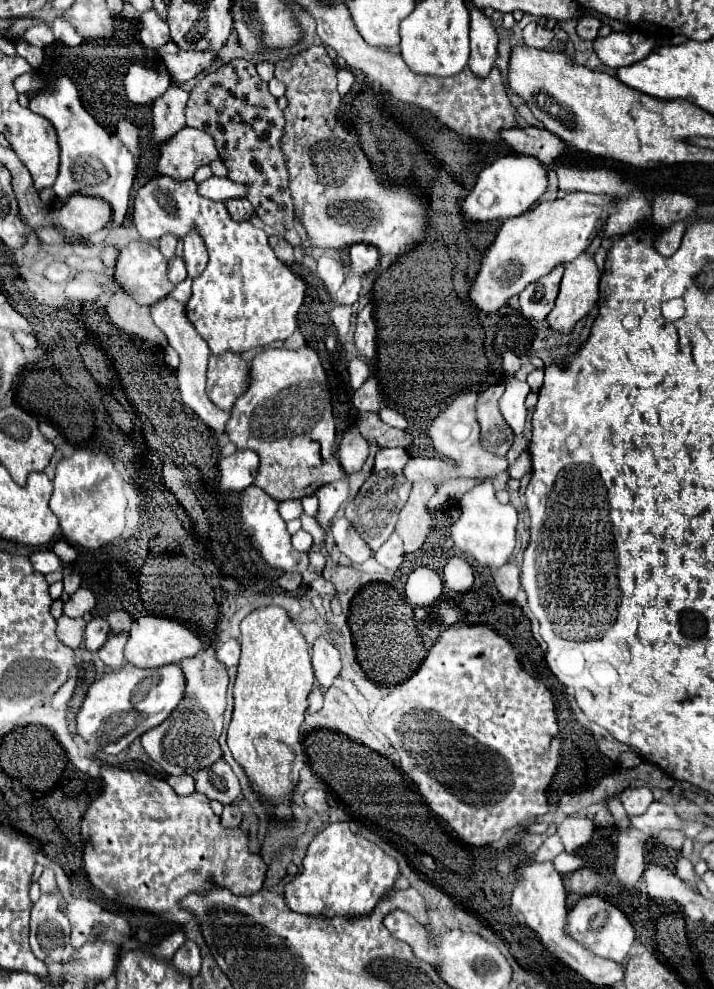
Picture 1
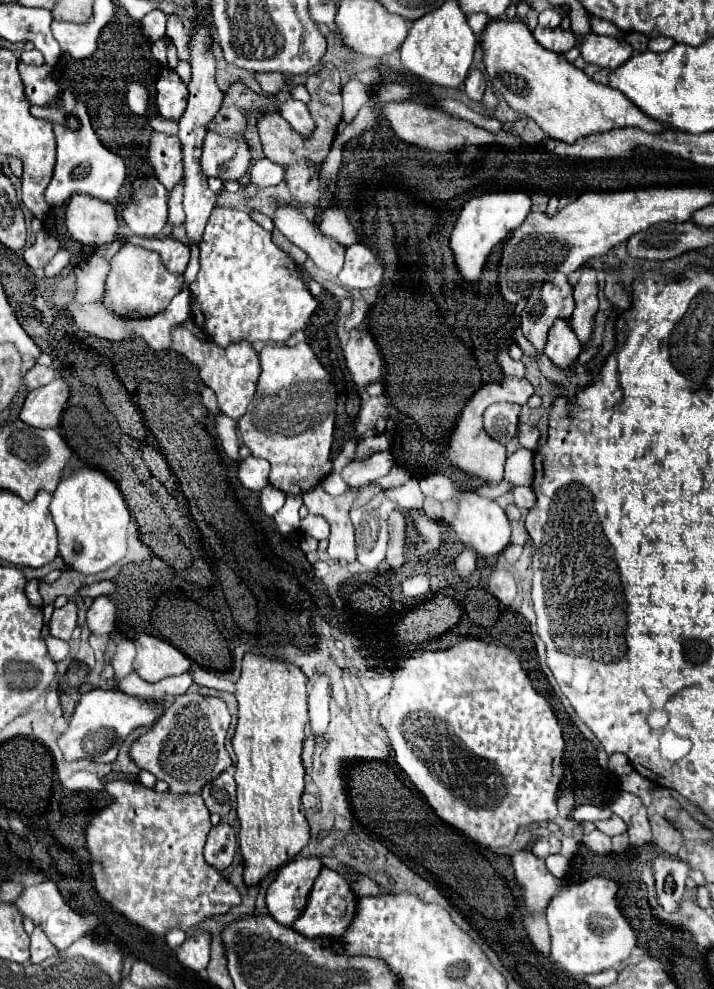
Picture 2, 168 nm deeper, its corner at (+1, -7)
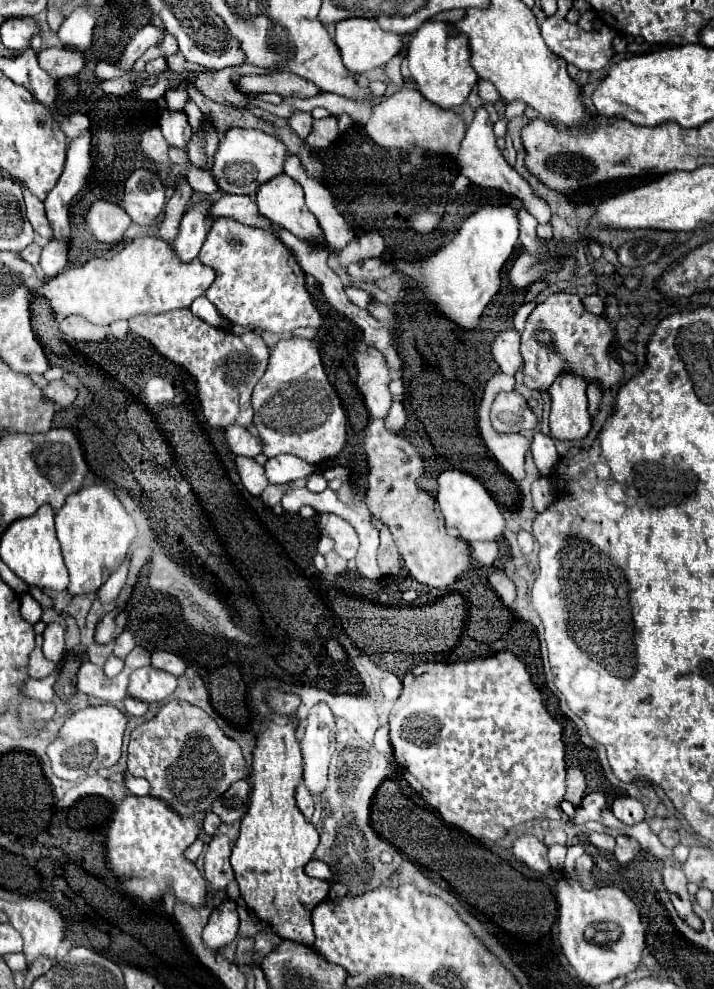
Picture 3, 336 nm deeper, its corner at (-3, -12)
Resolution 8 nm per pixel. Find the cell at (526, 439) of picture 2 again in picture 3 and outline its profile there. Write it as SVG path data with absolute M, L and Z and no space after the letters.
M536 432L532 438L532 458L542 476L552 476L552 470L556 468L556 462L560 462L562 456L558 454L554 440L550 436Z

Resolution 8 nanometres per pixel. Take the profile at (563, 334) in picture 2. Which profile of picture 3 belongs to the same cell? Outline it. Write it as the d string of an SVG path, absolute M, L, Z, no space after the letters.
M564 374L550 388L550 432L558 440L586 438L592 428L584 382L584 378Z

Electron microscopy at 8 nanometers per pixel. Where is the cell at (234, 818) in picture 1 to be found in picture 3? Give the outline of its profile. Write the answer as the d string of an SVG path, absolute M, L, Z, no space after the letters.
M214 836L208 844L204 856L204 876L212 890L224 890L228 882L234 880L234 872L230 866L232 840L228 836Z

